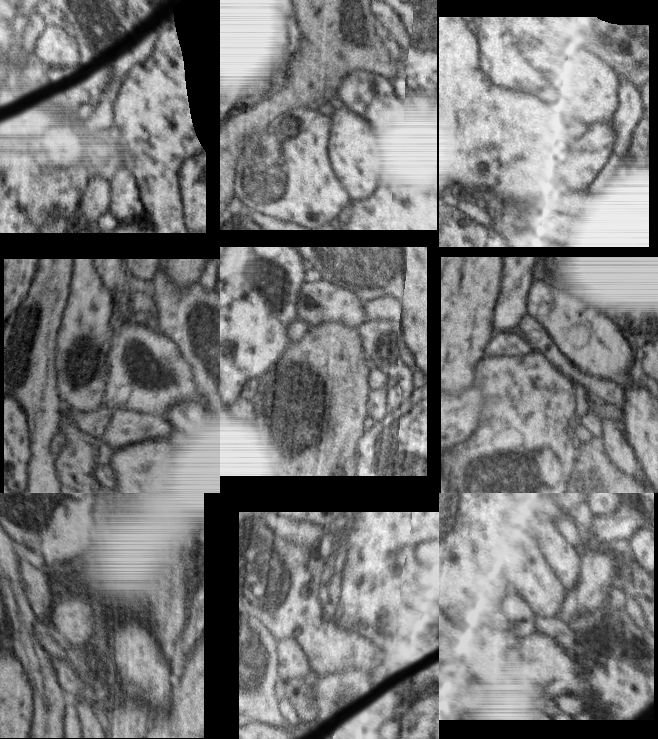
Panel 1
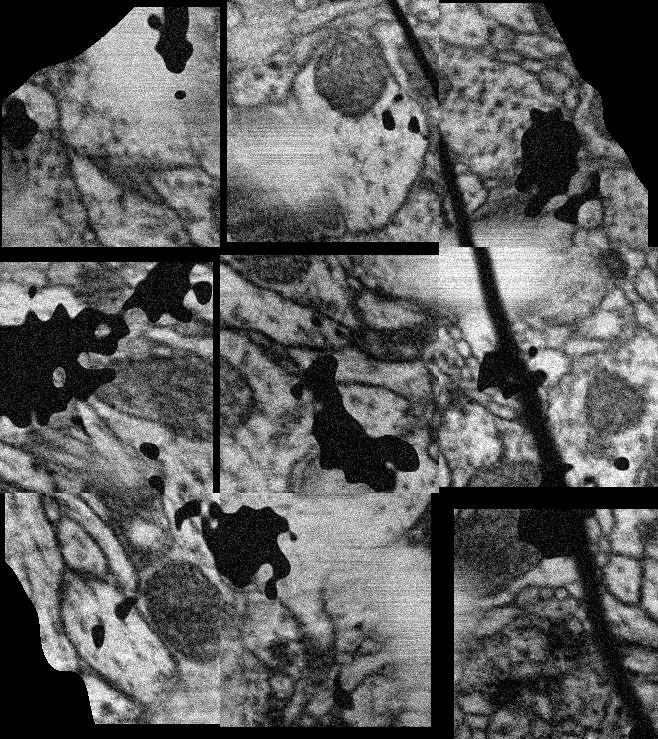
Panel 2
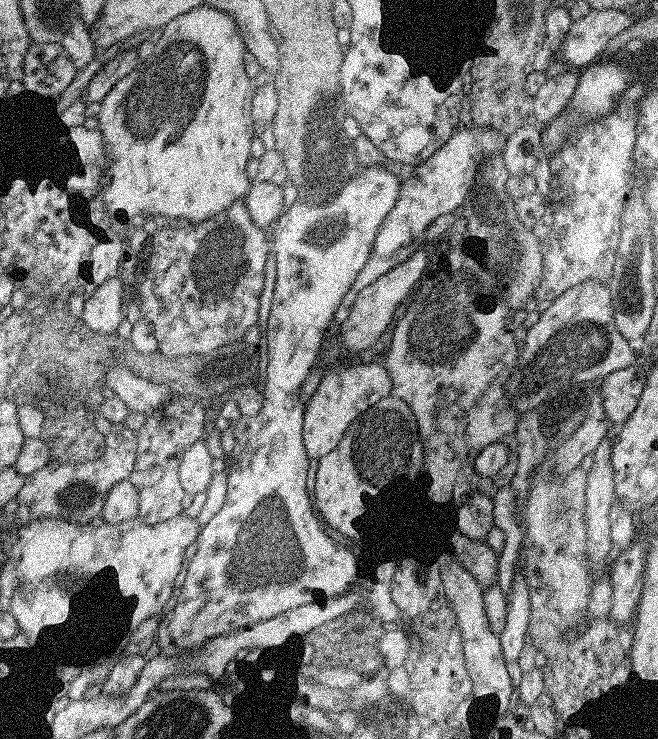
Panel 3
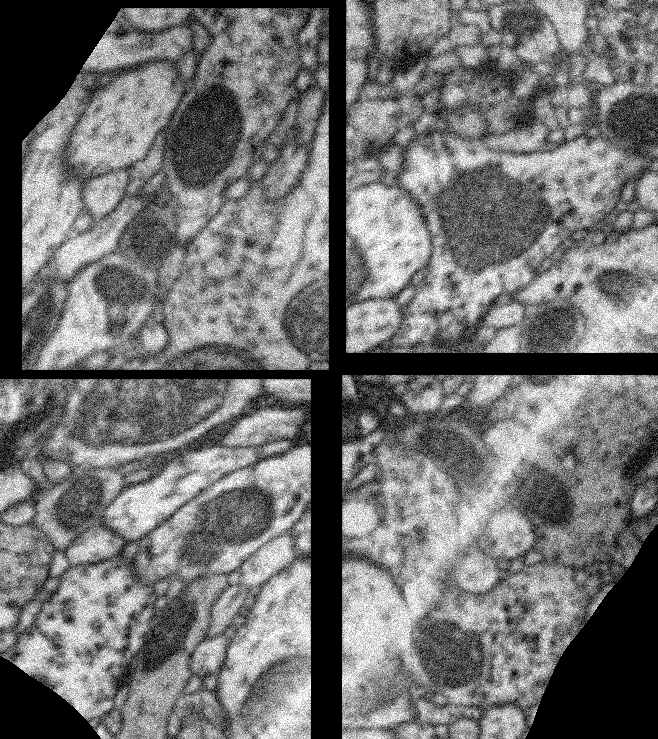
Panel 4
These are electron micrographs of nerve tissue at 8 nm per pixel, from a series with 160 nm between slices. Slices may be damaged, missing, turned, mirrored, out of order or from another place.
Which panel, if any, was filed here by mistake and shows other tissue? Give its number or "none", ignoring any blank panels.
none

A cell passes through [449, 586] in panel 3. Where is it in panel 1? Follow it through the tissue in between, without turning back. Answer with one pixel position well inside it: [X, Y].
[143, 470]

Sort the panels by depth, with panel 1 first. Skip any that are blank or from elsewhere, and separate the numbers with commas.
1, 3, 4, 2

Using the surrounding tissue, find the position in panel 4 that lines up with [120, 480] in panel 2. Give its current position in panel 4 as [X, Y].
[146, 283]

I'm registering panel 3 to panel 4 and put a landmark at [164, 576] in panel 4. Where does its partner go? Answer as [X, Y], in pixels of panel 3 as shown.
[361, 144]

